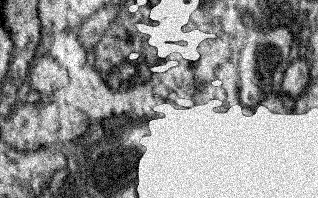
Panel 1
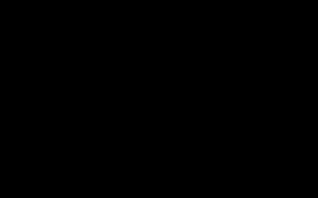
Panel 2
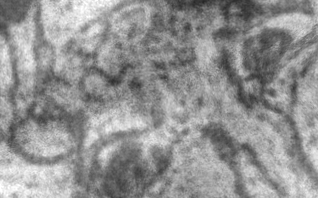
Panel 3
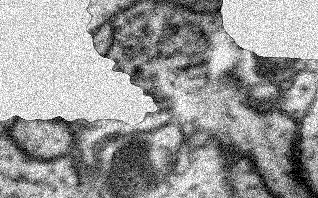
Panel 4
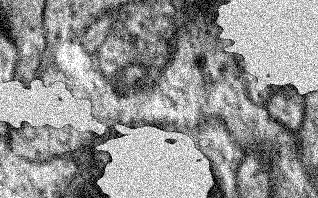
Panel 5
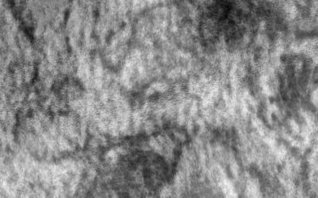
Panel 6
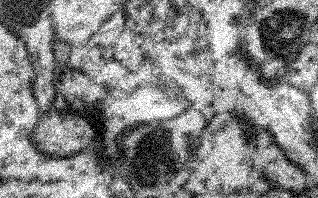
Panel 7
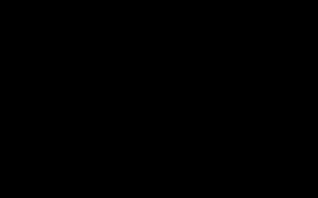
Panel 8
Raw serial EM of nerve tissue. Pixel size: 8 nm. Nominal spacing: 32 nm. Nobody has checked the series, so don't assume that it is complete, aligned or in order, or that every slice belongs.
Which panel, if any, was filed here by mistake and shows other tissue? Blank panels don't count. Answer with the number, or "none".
none

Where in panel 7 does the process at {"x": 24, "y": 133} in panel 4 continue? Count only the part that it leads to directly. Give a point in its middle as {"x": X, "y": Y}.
{"x": 64, "y": 135}

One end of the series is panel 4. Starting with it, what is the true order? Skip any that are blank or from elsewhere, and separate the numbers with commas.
4, 7, 3, 6, 5, 1

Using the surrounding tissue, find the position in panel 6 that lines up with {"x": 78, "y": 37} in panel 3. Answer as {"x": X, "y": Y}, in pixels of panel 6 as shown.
{"x": 102, "y": 45}

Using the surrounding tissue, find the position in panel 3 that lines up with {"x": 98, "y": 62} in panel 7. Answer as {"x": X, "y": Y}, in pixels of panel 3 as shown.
{"x": 80, "y": 73}

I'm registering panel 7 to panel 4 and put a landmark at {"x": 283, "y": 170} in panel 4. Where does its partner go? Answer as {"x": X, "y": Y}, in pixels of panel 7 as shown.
{"x": 300, "y": 140}

